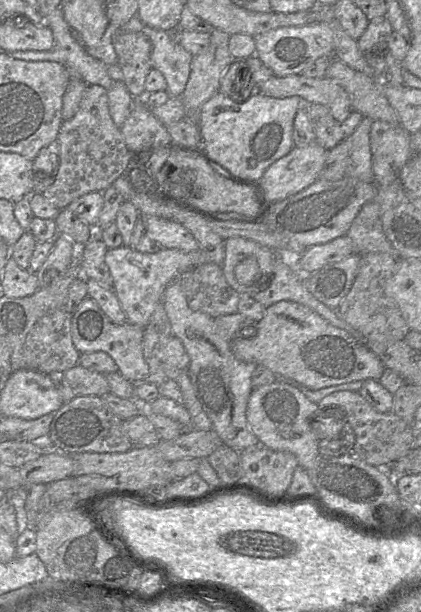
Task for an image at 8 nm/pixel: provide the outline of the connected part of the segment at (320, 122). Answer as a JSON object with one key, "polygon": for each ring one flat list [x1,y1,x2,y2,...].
{"polygon":[[317,103,308,105,307,111,316,141,325,150,336,147,349,137,364,117,360,112,353,110,345,120,340,121,326,106]]}

